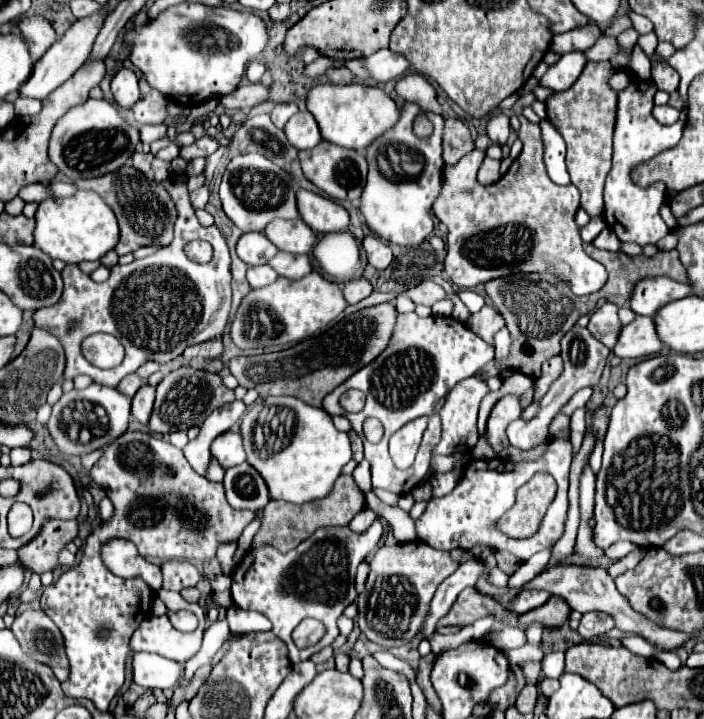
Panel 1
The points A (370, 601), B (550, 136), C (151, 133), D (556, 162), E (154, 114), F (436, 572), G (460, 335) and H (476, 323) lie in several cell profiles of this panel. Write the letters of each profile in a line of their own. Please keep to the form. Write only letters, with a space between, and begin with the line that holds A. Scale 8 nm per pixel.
A F
B D
C
E
G
H

